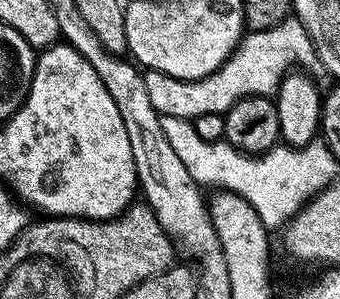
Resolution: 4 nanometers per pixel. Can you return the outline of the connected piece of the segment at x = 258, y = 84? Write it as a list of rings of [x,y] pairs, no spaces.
[[[296,18],[282,20],[264,32],[247,32],[231,57],[216,72],[200,80],[178,80],[169,74],[150,70],[144,71],[143,77],[145,90],[149,90],[149,102],[153,102],[160,116],[173,115],[194,122],[201,114],[226,114],[238,100],[246,96],[274,97],[285,73],[292,66],[299,70],[320,67],[314,44],[305,26]]]

